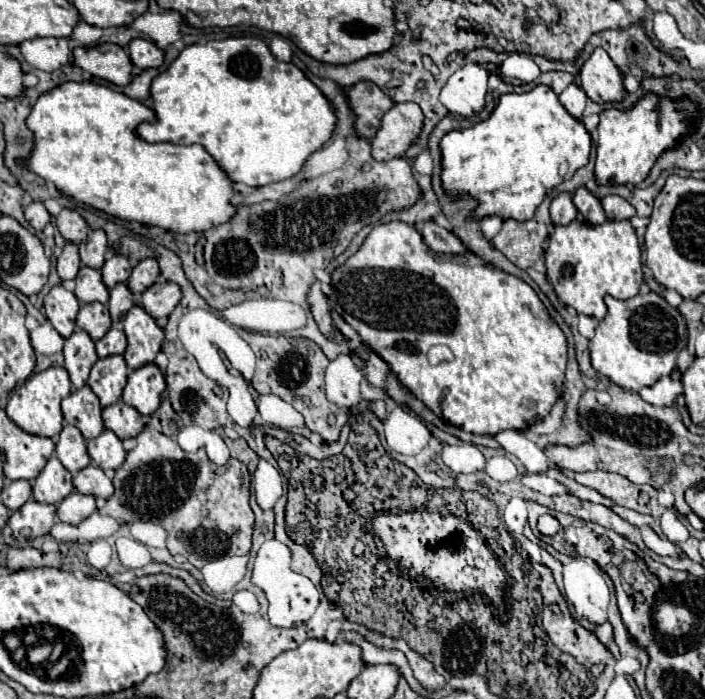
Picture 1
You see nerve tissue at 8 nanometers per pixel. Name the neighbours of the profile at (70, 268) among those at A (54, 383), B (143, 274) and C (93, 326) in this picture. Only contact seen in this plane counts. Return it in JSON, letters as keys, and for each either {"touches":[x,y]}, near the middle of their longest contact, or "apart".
{"A":"apart","B":"apart","C":"apart"}

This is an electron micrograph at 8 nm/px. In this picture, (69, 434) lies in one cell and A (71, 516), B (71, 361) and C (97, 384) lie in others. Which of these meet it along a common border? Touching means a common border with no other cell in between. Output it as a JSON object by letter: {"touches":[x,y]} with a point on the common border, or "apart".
{"A":"apart","B":"apart","C":"apart"}

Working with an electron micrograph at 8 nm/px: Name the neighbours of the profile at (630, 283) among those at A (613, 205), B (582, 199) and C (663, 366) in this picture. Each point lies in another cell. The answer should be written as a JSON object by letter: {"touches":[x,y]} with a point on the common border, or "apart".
{"A":{"touches":[618,220]},"B":{"touches":[592,223]},"C":{"touches":[617,298]}}

